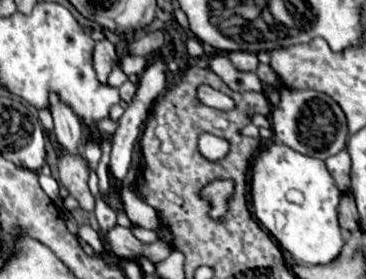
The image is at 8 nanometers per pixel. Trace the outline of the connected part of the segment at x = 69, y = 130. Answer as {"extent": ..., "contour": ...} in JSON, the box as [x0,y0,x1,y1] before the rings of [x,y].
{"extent":[50,96,82,154],"contour":[[[50,96],[50,110],[54,116],[54,136],[62,150],[70,154],[80,154],[82,148],[82,122],[74,112],[56,96]]]}

